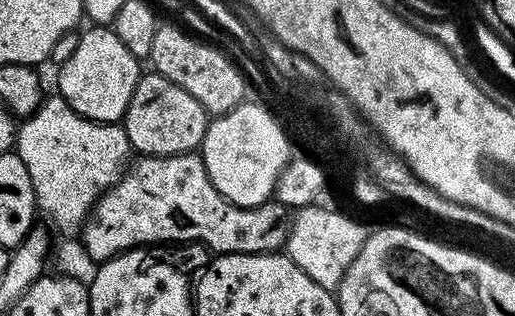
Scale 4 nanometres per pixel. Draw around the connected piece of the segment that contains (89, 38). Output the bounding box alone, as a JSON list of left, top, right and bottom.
[58,26,141,124]

